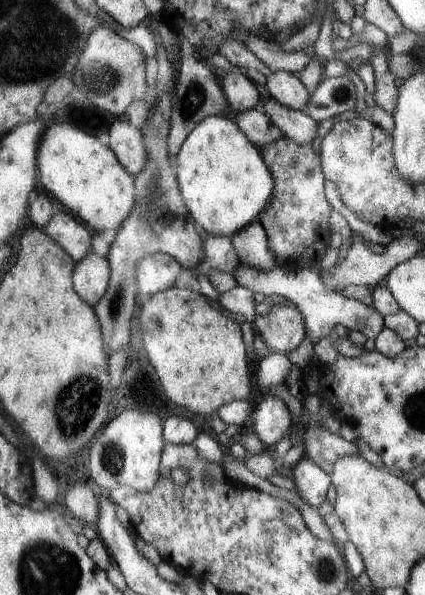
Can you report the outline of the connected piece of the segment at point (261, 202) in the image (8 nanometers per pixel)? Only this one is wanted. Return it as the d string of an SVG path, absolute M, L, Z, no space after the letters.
M213 116L199 124L175 163L188 208L198 226L210 235L232 238L253 222L259 222L265 210L277 200L276 175L264 158L263 150L249 139L237 122L226 116Z

